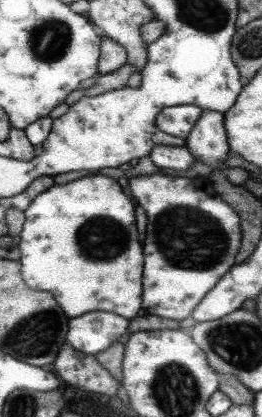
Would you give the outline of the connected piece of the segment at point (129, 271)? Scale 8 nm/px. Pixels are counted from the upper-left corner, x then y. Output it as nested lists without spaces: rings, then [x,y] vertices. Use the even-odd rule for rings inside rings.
[[[86,176],[61,185],[50,184],[37,194],[24,210],[25,220],[18,234],[18,261],[24,284],[32,290],[50,292],[68,318],[93,311],[110,312],[125,319],[136,317],[142,306],[144,255],[134,226],[134,201],[128,196],[118,182],[108,176]]]

